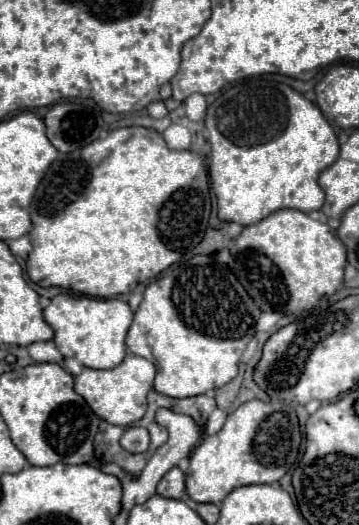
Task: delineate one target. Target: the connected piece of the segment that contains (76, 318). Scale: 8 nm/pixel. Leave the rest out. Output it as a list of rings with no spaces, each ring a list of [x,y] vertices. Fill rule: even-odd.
[[[61,293],[51,299],[51,303],[43,309],[45,321],[55,331],[55,345],[63,353],[63,357],[73,357],[91,369],[113,369],[117,367],[125,355],[125,335],[131,325],[133,313],[125,301],[119,299],[91,299],[83,295]]]

